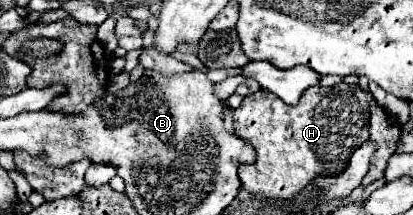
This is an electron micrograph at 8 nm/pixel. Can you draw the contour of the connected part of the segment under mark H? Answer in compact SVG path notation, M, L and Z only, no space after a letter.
M321 85L309 87L297 105L285 105L277 95L259 89L235 109L235 131L249 141L257 151L253 165L239 167L239 179L255 197L291 199L313 177L339 173L349 161L349 153L369 139L371 91L357 89L355 93L325 93Z

